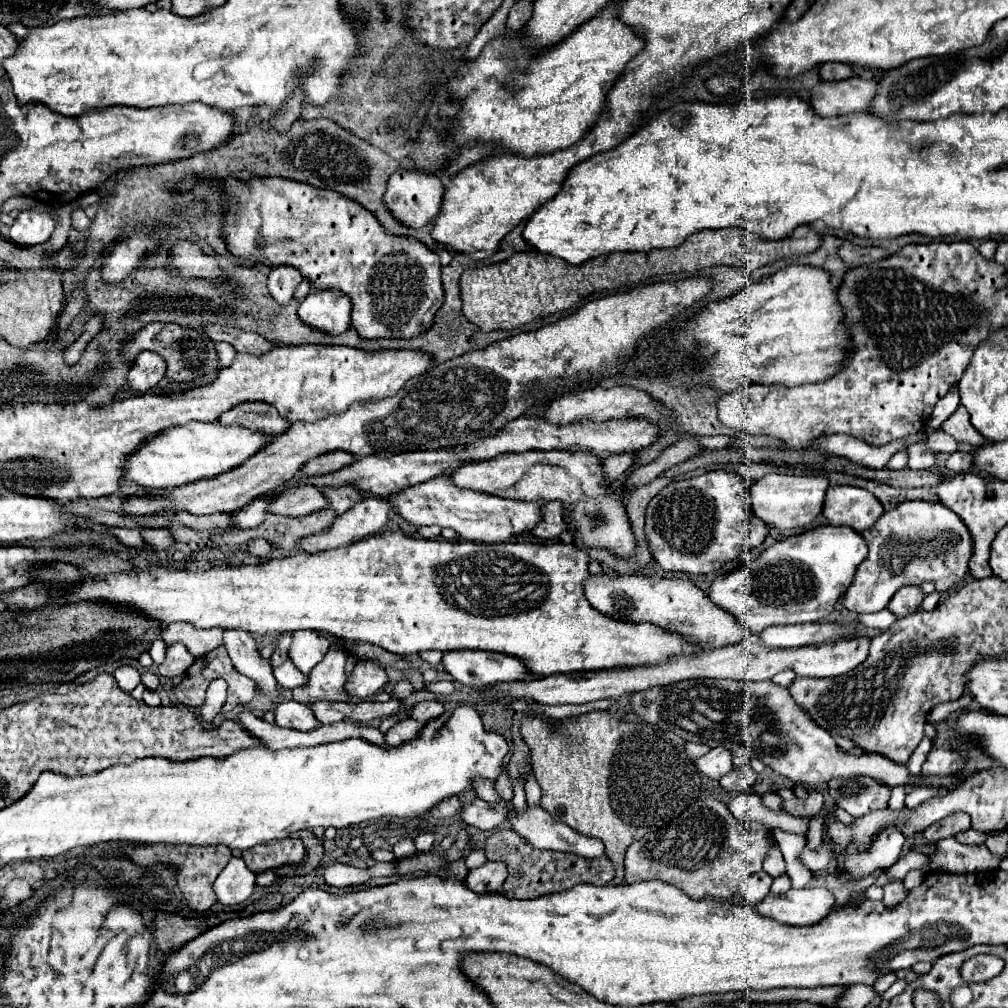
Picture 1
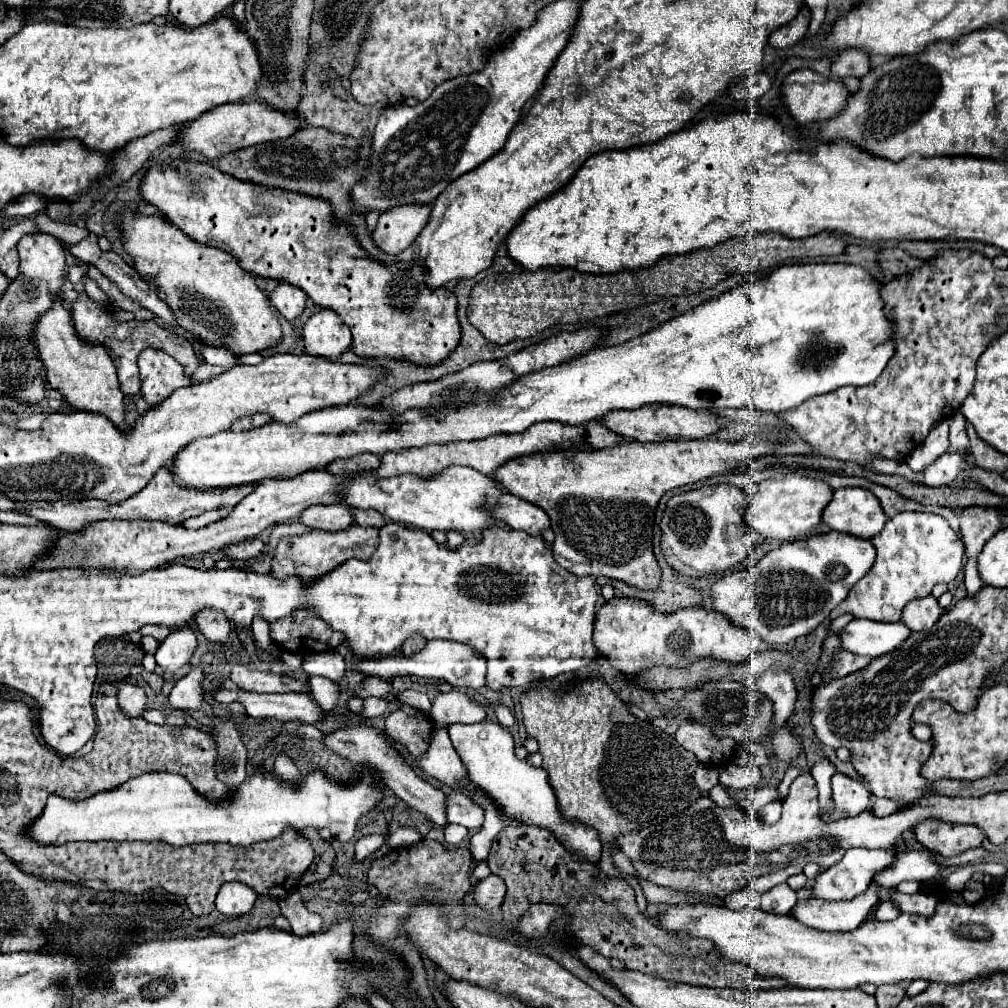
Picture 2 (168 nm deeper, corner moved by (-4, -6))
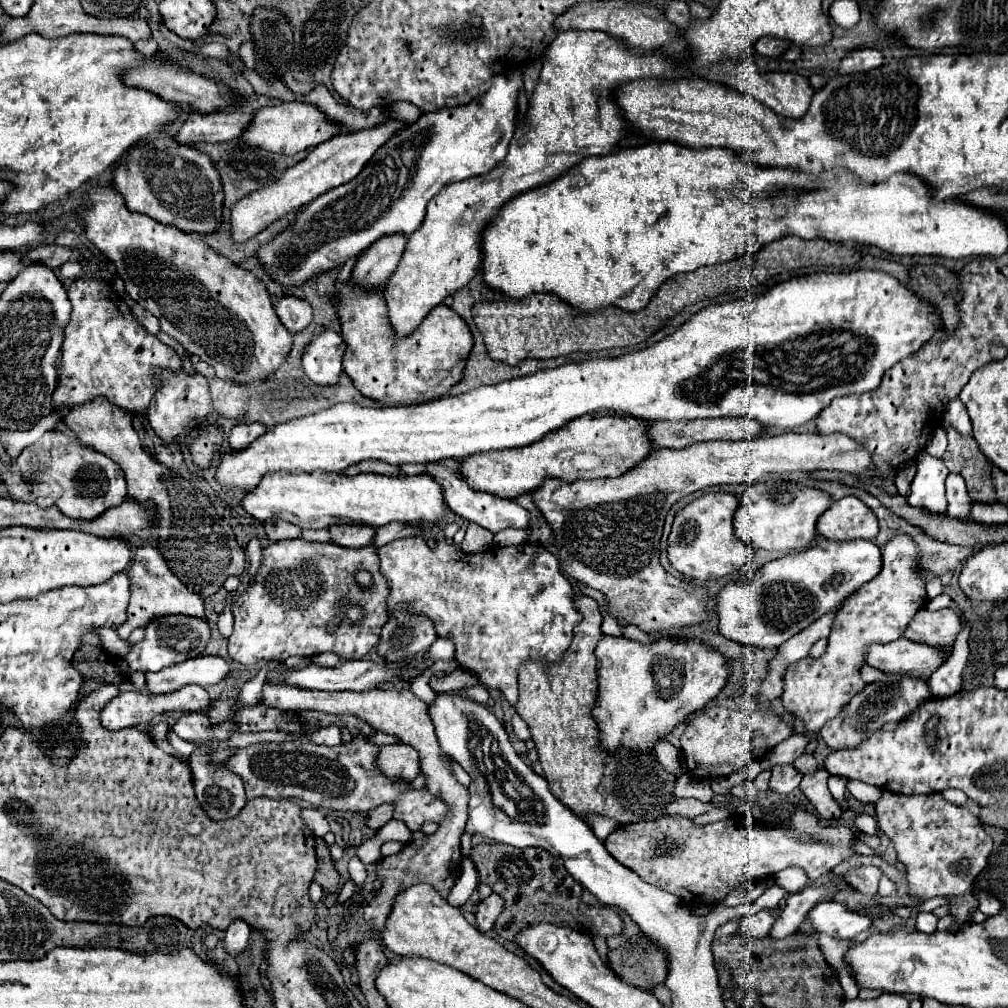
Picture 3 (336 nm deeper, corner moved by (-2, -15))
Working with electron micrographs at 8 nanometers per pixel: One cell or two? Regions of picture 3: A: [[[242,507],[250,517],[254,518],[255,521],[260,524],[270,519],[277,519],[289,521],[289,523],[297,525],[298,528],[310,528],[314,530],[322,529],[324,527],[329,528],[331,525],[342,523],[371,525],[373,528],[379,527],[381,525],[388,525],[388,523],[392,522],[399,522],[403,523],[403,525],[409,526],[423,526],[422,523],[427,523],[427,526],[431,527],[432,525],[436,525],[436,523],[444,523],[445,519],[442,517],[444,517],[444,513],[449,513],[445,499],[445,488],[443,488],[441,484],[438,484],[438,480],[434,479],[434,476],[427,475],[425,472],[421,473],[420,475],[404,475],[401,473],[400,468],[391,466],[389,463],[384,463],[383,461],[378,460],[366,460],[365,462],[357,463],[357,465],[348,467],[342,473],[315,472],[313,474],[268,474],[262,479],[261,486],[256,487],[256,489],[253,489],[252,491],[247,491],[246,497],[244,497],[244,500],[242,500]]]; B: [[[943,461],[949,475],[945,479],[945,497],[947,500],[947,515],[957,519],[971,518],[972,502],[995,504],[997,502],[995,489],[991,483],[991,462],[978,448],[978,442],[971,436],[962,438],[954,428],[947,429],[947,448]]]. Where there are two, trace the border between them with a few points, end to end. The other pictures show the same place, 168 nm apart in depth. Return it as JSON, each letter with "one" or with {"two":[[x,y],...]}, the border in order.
{"A":{"two":[[342,472],[349,475],[359,472],[374,472],[387,475],[401,473]]},"B":{"two":[[949,472],[957,472],[963,478],[966,492],[973,501]]}}

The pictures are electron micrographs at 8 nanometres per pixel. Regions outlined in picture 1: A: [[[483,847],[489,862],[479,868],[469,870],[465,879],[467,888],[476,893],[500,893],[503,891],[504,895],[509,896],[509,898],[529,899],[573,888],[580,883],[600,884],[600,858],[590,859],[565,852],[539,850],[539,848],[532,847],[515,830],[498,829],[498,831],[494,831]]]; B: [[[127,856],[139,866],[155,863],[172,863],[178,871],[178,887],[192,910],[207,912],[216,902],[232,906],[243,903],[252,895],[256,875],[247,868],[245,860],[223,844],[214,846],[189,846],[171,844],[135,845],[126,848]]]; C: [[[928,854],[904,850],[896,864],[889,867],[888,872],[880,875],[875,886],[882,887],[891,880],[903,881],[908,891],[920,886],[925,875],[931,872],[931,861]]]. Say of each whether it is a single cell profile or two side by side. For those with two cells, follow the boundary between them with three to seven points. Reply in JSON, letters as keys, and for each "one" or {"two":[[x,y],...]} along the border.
{"A":{"two":[[489,861],[500,860],[506,866],[507,876],[503,881],[501,890]]},"B":{"two":[[232,853],[213,882],[212,891],[216,901]]},"C":{"two":[[924,875],[920,870],[912,869],[903,880]]}}

